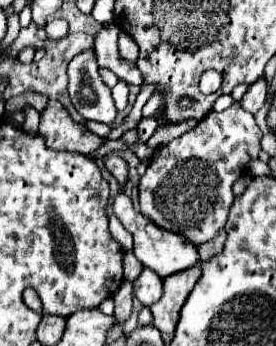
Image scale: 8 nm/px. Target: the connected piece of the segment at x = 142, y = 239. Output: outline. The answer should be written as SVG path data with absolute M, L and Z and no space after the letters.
M119 193L115 197L113 213L119 217L119 221L123 223L123 227L133 235L133 253L135 253L135 257L145 267L153 269L159 277L169 277L173 273L179 273L179 271L189 269L189 267L193 267L193 265L199 263L199 255L197 255L197 249L195 249L193 243L189 243L185 237L181 237L177 233L169 233L169 231L157 227L151 219L147 219L139 211L135 211L133 209L133 201L125 193Z

